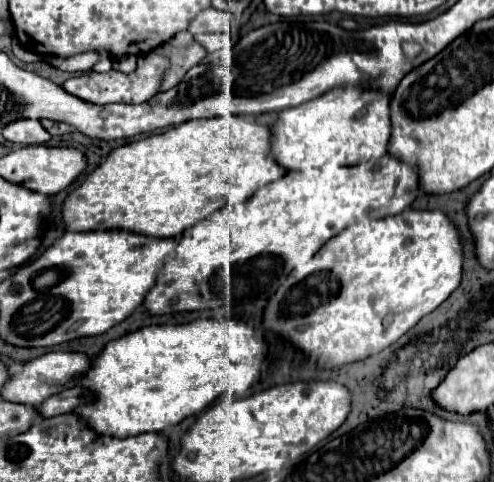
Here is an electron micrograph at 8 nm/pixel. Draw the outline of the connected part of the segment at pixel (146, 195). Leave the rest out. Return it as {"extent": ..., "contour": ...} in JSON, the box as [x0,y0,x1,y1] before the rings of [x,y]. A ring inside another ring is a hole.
{"extent":[63,117,287,237],"contour":[[[211,117],[211,119],[195,119],[195,121],[187,121],[187,123],[181,123],[165,133],[159,133],[159,135],[151,135],[151,137],[145,137],[145,139],[139,139],[139,141],[133,141],[133,143],[127,143],[123,147],[117,147],[109,153],[107,161],[101,163],[63,203],[63,219],[65,219],[65,225],[69,231],[97,231],[97,229],[137,229],[137,233],[147,233],[147,235],[153,235],[153,237],[175,237],[175,235],[181,235],[185,229],[189,229],[191,225],[195,225],[197,221],[209,217],[211,213],[219,211],[221,207],[225,205],[239,205],[239,203],[245,203],[249,197],[253,197],[253,193],[259,189],[259,187],[265,187],[269,185],[271,181],[277,181],[281,177],[287,175],[287,169],[283,165],[279,165],[273,155],[271,155],[271,129],[269,125],[261,125],[255,117]]]}

